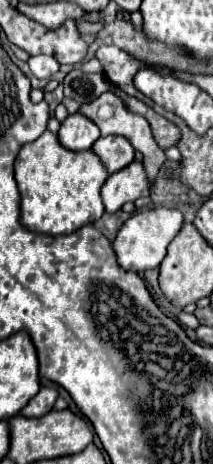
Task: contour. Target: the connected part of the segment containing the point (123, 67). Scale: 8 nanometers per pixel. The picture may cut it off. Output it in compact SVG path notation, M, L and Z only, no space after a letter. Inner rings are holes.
M102 46L102 48L98 48L96 58L100 60L106 78L108 78L114 86L118 86L120 90L124 90L128 96L134 96L134 98L142 100L142 102L148 104L150 108L156 106L156 104L154 104L150 98L146 98L144 94L140 94L138 90L132 90L132 88L134 88L134 86L132 86L132 76L134 76L134 72L142 66L142 62L134 60L130 54L122 52L122 50L116 48L116 46Z

